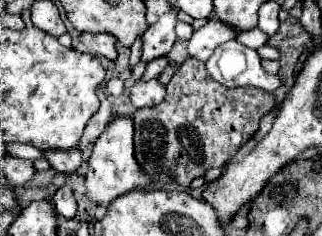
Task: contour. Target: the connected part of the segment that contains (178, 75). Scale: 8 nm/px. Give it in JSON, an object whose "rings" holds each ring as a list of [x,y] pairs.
{"rings":[[[188,57],[178,71],[172,75],[172,79],[166,85],[166,97],[160,105],[154,105],[150,109],[138,109],[134,113],[134,157],[140,165],[140,169],[150,175],[152,179],[160,173],[170,173],[176,185],[188,187],[192,179],[204,177],[208,169],[212,167],[226,167],[238,149],[244,145],[244,141],[252,139],[258,131],[260,119],[268,113],[272,113],[276,107],[276,97],[264,89],[258,87],[224,87],[218,81],[214,81],[204,63]]]}

